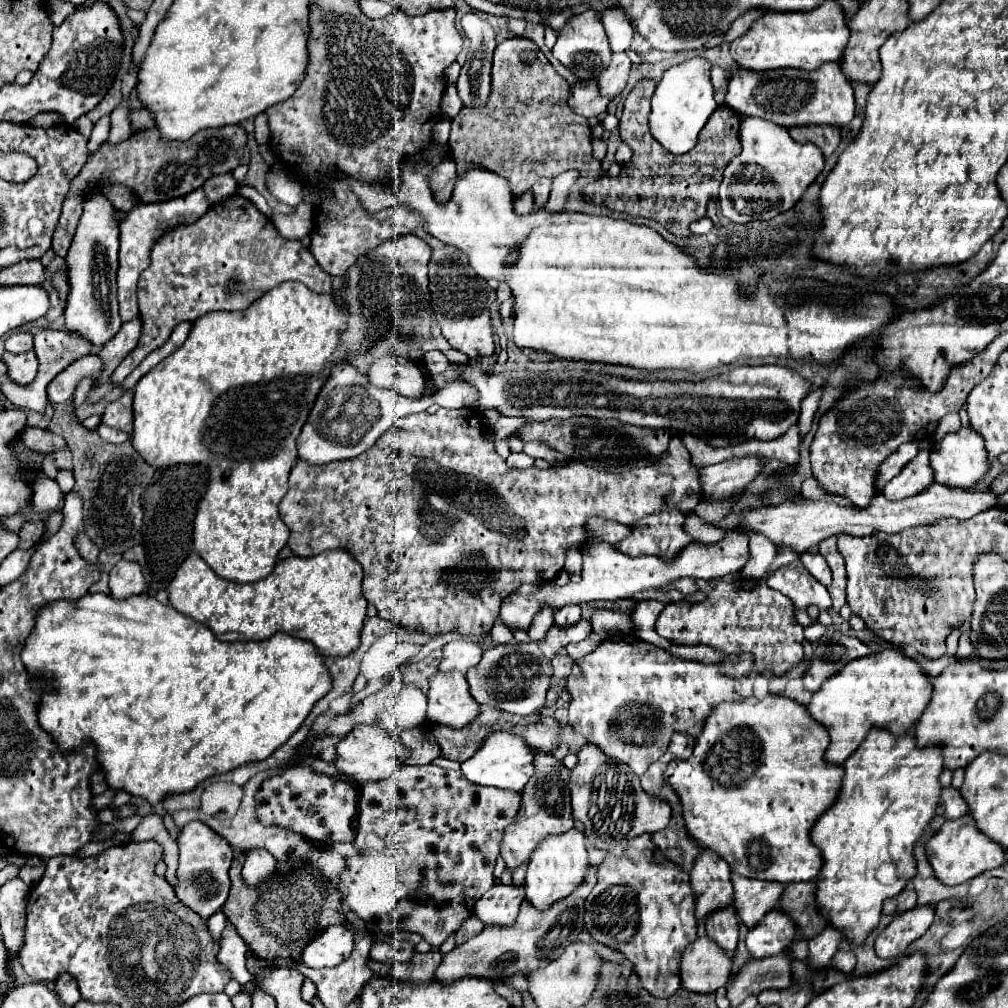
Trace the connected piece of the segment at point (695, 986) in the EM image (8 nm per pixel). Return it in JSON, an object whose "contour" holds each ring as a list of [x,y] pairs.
{"contour":[[[698,937],[680,959],[682,989],[692,993],[714,993],[732,975],[732,959],[708,937]]]}

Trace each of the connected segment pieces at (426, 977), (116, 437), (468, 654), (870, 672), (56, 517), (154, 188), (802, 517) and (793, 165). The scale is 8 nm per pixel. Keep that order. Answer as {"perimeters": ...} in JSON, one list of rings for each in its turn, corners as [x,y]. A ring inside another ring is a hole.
{"perimeters":[[[[438,951],[428,953],[414,953],[412,961],[408,965],[396,965],[390,969],[388,979],[396,983],[426,983],[432,981],[434,971],[438,969],[442,961],[442,955]]],[[[100,423],[96,431],[98,431],[98,435],[100,435],[104,441],[108,441],[108,443],[124,443],[126,439],[130,439],[128,433],[120,431],[120,429],[112,429],[112,427],[104,425],[104,423]]],[[[454,639],[450,643],[444,645],[444,657],[440,663],[440,671],[468,671],[470,667],[478,665],[478,661],[482,659],[484,647],[478,641],[472,639]]],[[[884,649],[874,655],[850,661],[838,675],[832,675],[812,695],[806,711],[814,721],[824,725],[830,735],[830,745],[824,753],[826,763],[842,765],[866,739],[872,727],[886,729],[894,735],[906,733],[932,695],[932,679],[920,671],[920,665],[904,657],[898,649]]],[[[54,513],[52,517],[48,517],[46,521],[46,533],[42,537],[42,541],[46,541],[48,537],[52,537],[52,533],[56,533],[60,529],[60,523],[62,523],[62,513]]],[[[226,125],[220,129],[204,129],[196,133],[190,141],[172,141],[162,143],[156,129],[134,133],[128,141],[122,141],[118,145],[104,143],[84,165],[84,169],[78,173],[78,177],[72,181],[72,187],[68,191],[68,197],[62,207],[60,221],[52,235],[52,251],[60,257],[66,257],[72,237],[78,227],[78,219],[82,217],[82,205],[84,205],[84,189],[92,185],[100,185],[104,179],[118,181],[126,187],[132,187],[136,195],[144,203],[158,203],[168,201],[176,197],[184,197],[190,191],[200,189],[206,179],[220,173],[234,171],[240,163],[248,163],[248,147],[246,147],[246,133],[240,125]]],[[[932,483],[922,493],[906,497],[902,501],[888,501],[882,493],[878,493],[864,509],[842,507],[834,501],[812,501],[812,499],[786,501],[776,507],[762,507],[762,509],[748,511],[740,525],[752,525],[752,529],[760,529],[760,533],[764,533],[774,545],[786,545],[800,555],[830,535],[846,533],[854,537],[866,537],[876,531],[900,533],[902,529],[908,529],[908,527],[932,525],[944,517],[954,517],[964,521],[996,505],[998,505],[998,495],[992,493],[990,487],[988,489],[948,489],[940,483]]],[[[746,117],[740,123],[740,143],[742,143],[742,153],[732,159],[732,163],[726,167],[724,177],[734,177],[740,175],[740,169],[746,165],[758,167],[762,173],[770,177],[770,181],[784,181],[786,187],[794,191],[794,197],[804,193],[808,185],[816,179],[816,175],[824,167],[824,155],[814,143],[796,143],[788,131],[780,125],[774,125],[772,121],[766,119],[756,119],[756,117]]]]}

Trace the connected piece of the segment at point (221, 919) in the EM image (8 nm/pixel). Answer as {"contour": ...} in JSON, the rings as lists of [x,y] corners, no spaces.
{"contour":[[[222,911],[214,913],[206,923],[208,923],[208,931],[210,931],[212,939],[218,941],[218,939],[220,939],[220,931],[222,931],[224,925],[226,925],[226,917],[224,917],[224,913],[222,913]]]}

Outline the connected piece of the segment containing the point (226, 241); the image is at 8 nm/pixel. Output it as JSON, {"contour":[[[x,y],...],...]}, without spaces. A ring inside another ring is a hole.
{"contour":[[[232,195],[230,199],[214,205],[204,217],[200,217],[194,223],[170,229],[152,245],[150,267],[142,271],[138,281],[138,305],[142,321],[140,341],[116,367],[116,371],[112,373],[112,381],[122,383],[148,353],[162,347],[170,339],[170,333],[178,323],[194,321],[208,311],[244,311],[256,299],[260,299],[264,293],[268,293],[284,281],[304,283],[308,289],[316,293],[334,293],[332,279],[320,269],[312,253],[306,247],[302,247],[300,241],[282,237],[278,229],[272,225],[272,221],[264,213],[256,211],[256,207],[240,195]]]}

